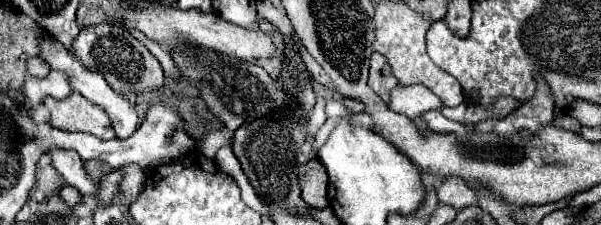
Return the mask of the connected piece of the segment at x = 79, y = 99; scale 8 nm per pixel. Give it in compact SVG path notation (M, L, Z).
M71 94L65 102L55 102L53 98L45 98L45 106L51 112L49 124L67 130L67 132L87 132L101 140L113 140L115 132L111 126L111 118L99 106L87 102L81 94Z

